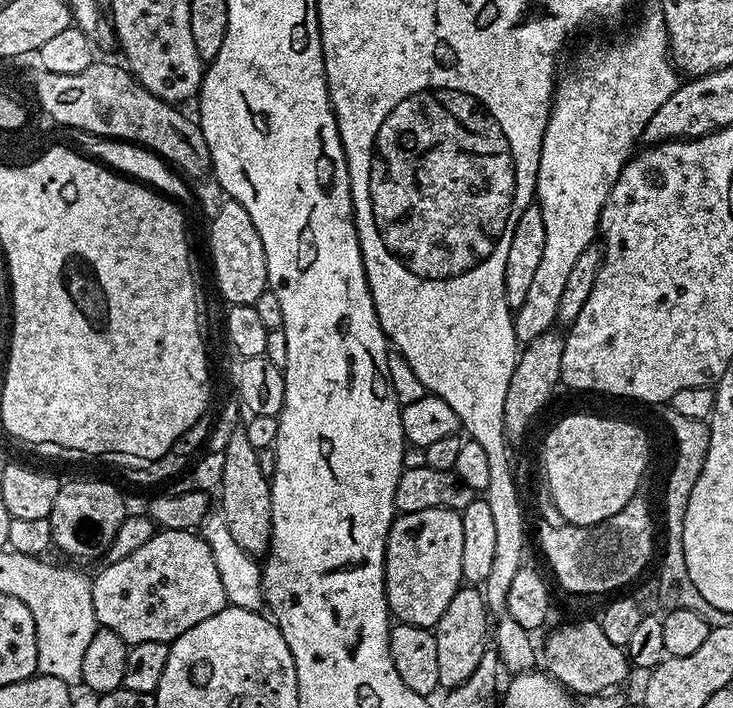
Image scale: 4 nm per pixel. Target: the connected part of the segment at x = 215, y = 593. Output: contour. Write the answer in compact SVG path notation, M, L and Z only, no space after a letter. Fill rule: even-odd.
M158 530L146 546L122 562L103 567L92 580L96 622L101 628L114 630L129 646L138 642L168 644L226 606L214 554L210 554L203 535L195 531Z

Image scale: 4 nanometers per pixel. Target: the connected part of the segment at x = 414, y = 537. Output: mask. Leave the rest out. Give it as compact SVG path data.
M435 508L397 515L386 538L384 589L389 613L399 623L435 629L463 580L459 512Z

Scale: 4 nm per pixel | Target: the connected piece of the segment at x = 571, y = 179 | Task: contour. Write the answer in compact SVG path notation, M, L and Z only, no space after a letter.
M659 10L646 13L633 36L605 48L590 49L577 62L576 72L559 77L536 175L535 199L546 226L546 246L526 302L514 312L517 341L538 338L538 334L556 324L558 298L562 298L566 277L582 250L597 239L604 203L633 155L636 139L643 137L650 118L658 114L658 106L681 83L678 69L670 59L664 16Z

